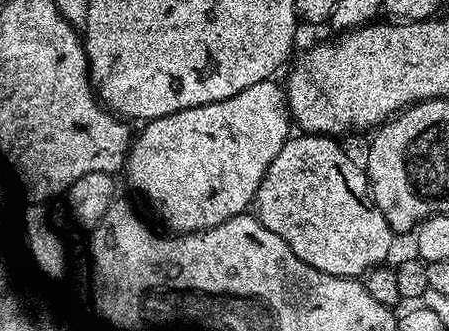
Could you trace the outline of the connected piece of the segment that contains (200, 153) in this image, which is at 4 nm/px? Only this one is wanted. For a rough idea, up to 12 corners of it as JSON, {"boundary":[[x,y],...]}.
{"boundary":[[274,78],[152,119],[125,164],[172,232],[244,214],[292,138]]}

